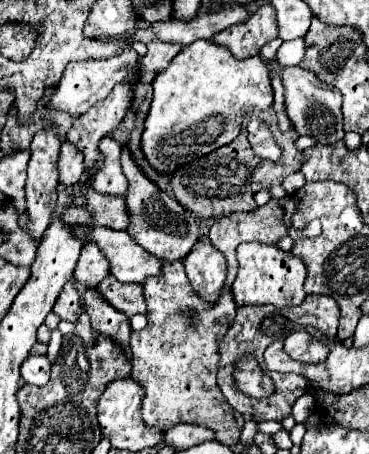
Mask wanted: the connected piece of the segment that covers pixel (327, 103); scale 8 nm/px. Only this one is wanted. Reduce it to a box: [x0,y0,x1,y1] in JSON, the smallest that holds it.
[267,60,343,144]

